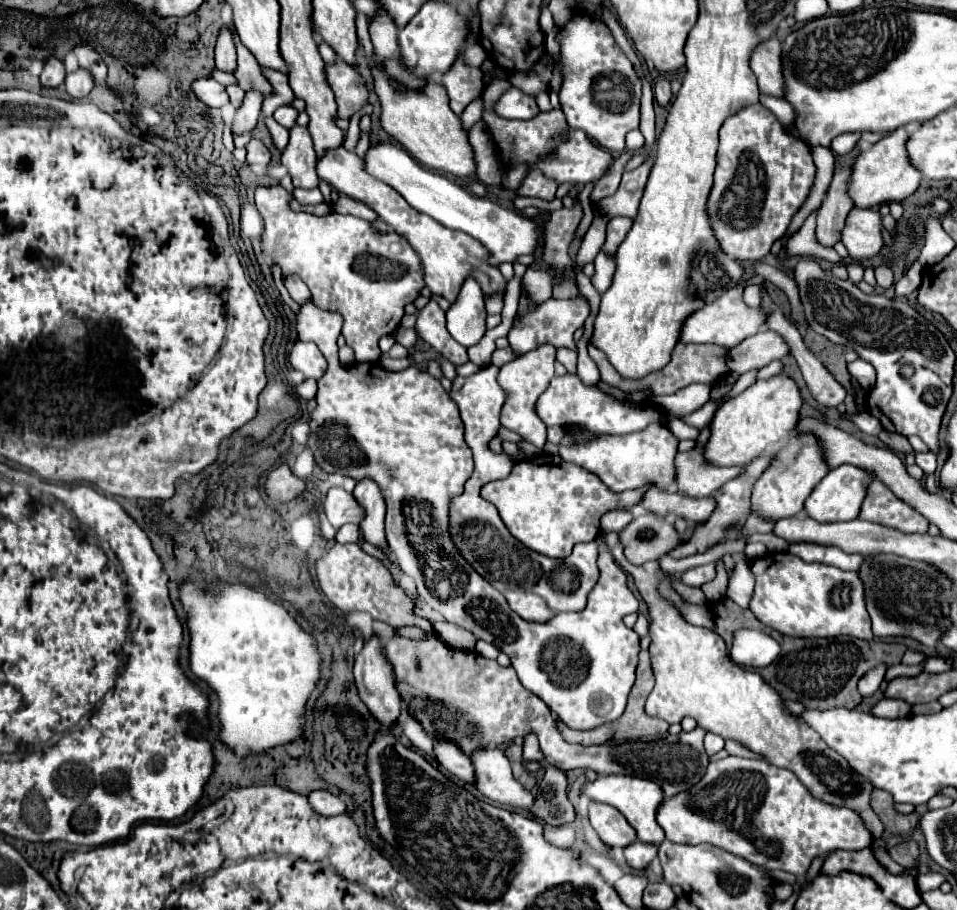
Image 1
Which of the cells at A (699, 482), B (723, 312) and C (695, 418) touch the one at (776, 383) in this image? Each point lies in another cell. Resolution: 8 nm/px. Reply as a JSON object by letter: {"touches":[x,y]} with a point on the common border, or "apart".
{"A":{"touches":[718,465]},"B":"apart","C":{"touches":[715,412]}}

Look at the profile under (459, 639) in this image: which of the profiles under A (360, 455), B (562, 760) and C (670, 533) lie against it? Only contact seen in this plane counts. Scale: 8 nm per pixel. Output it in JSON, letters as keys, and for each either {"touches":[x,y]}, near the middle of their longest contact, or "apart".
{"A":{"touches":[463,628]},"B":{"touches":[460,649]},"C":"apart"}

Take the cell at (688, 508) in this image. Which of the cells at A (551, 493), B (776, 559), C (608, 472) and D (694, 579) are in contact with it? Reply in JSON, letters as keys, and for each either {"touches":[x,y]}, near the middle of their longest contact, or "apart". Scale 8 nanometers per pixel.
{"A":{"touches":[644,495]},"B":"apart","C":{"touches":[658,486]},"D":"apart"}

